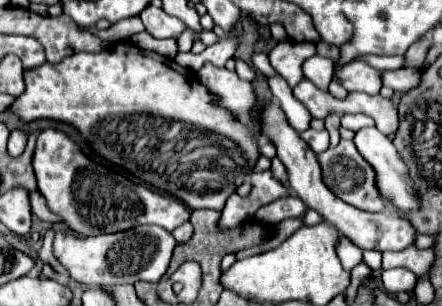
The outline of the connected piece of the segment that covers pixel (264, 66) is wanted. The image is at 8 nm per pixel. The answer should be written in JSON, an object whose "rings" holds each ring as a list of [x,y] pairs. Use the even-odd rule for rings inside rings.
{"rings":[[[260,52],[260,54],[252,54],[252,64],[256,66],[256,70],[258,72],[262,72],[262,74],[274,74],[274,68],[270,66],[270,62],[268,62],[268,54],[264,54],[264,52]]]}

